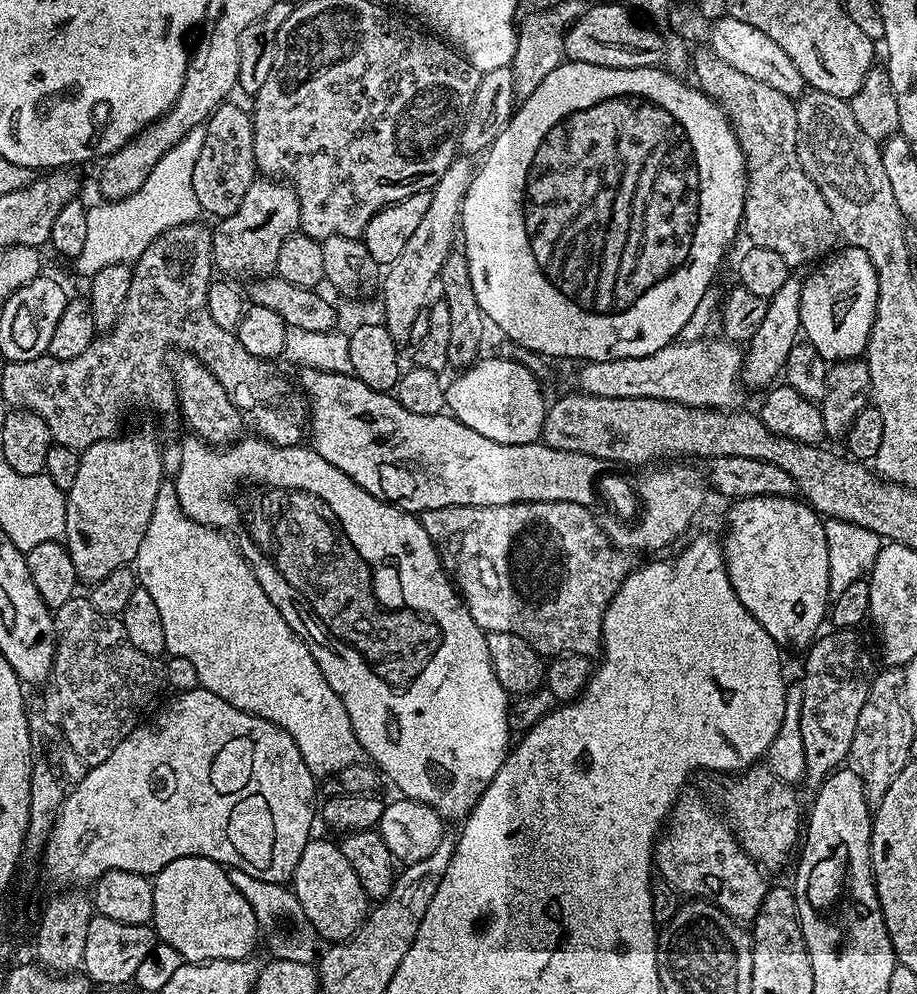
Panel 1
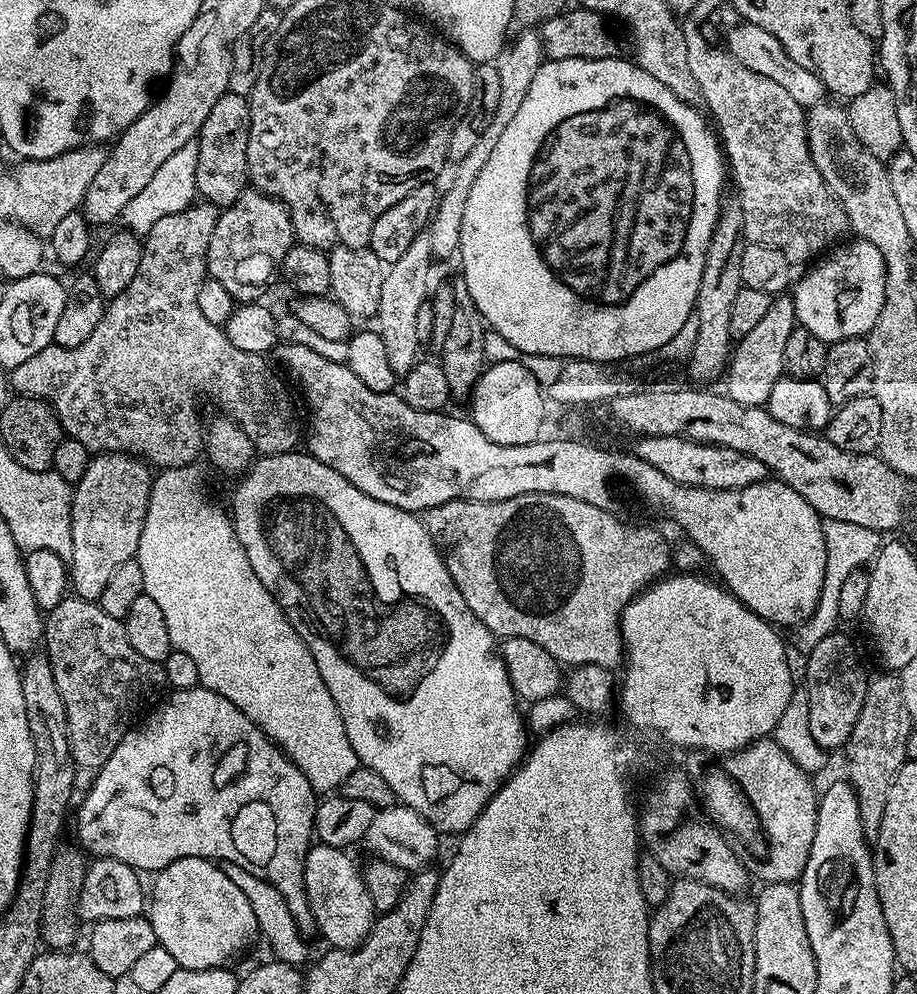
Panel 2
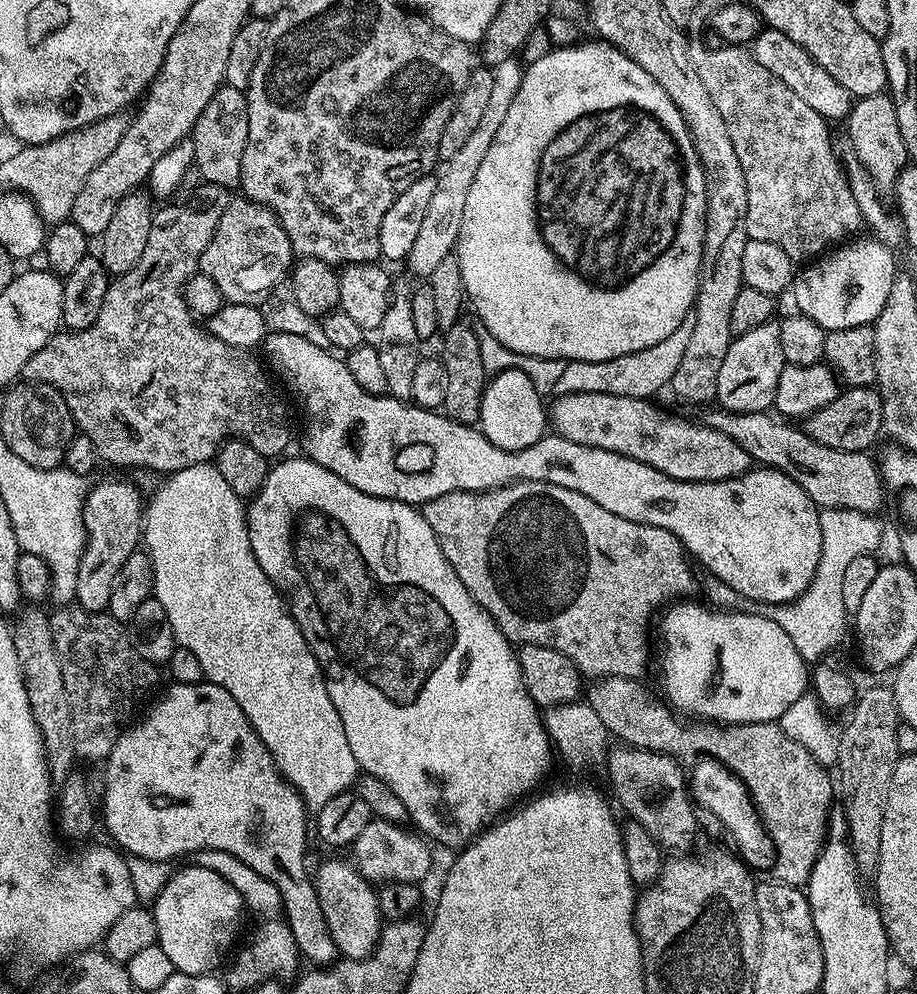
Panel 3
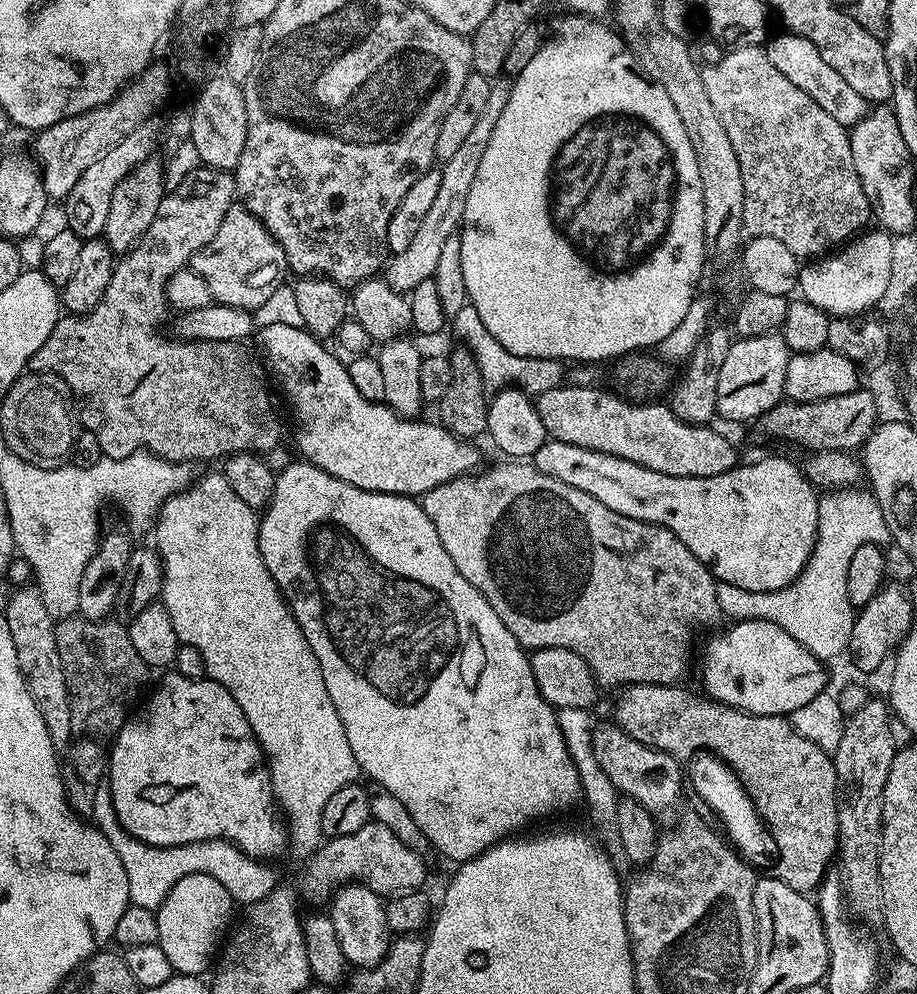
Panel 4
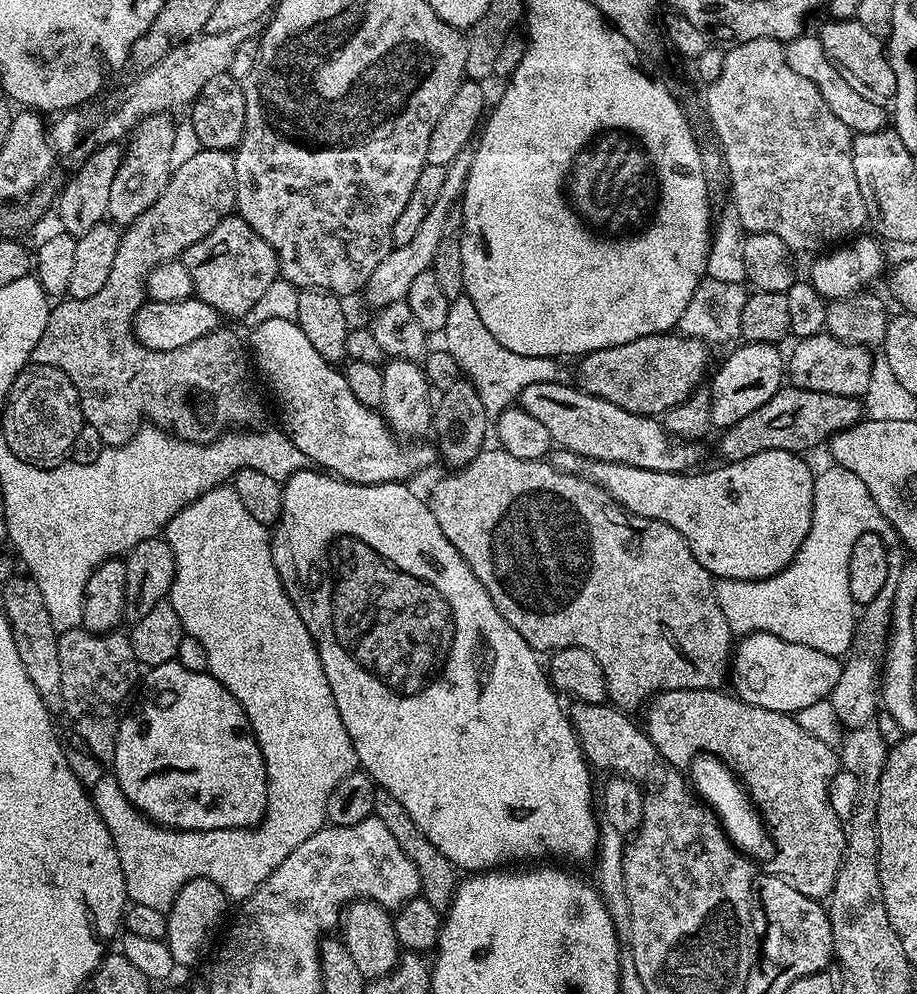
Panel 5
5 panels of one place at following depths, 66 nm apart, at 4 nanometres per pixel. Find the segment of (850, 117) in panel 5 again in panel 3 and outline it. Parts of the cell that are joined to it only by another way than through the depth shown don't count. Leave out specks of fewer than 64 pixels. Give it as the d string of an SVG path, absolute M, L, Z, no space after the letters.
M761 27L750 43L750 51L758 66L766 66L766 70L770 70L774 78L786 82L786 86L790 86L790 90L794 90L794 94L798 94L798 98L802 98L802 102L810 106L810 110L818 110L818 114L822 114L829 122L847 121L854 103L850 90L846 90L842 82L830 78L830 74L826 74L826 70L822 70L822 66L818 66L814 58L810 58L810 54L806 54L796 42L790 42L790 38L782 34L782 30Z

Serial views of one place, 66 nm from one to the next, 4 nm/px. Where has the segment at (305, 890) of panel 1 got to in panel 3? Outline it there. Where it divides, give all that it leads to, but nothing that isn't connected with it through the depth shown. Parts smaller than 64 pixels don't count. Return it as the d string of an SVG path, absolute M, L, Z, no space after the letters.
M324 860L314 872L318 902L322 902L322 914L326 914L326 926L334 937L341 957L361 960L376 948L382 927L382 917L377 900L377 889L360 875L351 863L344 860Z

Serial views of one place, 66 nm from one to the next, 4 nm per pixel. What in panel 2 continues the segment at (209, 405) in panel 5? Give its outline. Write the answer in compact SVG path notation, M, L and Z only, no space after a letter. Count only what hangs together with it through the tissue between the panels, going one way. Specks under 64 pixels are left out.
M196 202L193 203L192 207L182 210L178 214L170 214L166 218L162 218L161 221L154 222L152 229L143 237L142 247L144 253L142 254L142 262L138 266L138 274L134 274L134 282L130 282L130 286L126 286L126 290L122 294L113 296L107 301L102 314L102 322L98 322L94 334L90 334L90 338L86 338L86 342L82 342L82 346L74 346L73 348L63 348L53 343L47 344L41 352L34 354L34 358L26 358L26 362L22 362L22 366L11 369L11 387L17 393L38 396L47 400L55 408L57 416L60 417L60 427L64 429L65 437L69 440L82 442L82 446L86 446L89 453L127 452L129 456L143 458L149 465L160 470L195 465L198 460L196 455L199 452L201 455L204 448L206 435L205 425L202 420L200 424L200 412L196 409L196 403L199 402L200 396L209 396L220 407L217 409L221 413L227 414L235 420L238 426L242 426L242 430L246 430L250 442L256 447L257 453L266 456L277 456L283 452L293 451L299 445L296 444L299 440L301 443L302 420L300 424L299 418L296 417L296 404L292 401L287 386L272 373L271 366L266 362L267 359L258 354L238 350L238 346L234 346L234 342L230 342L230 338L225 334L223 327L208 321L206 314L202 314L202 306L198 306L200 287L208 276L207 254L210 246L210 234L214 234L214 226L218 222L220 214L221 209L217 208L215 204Z

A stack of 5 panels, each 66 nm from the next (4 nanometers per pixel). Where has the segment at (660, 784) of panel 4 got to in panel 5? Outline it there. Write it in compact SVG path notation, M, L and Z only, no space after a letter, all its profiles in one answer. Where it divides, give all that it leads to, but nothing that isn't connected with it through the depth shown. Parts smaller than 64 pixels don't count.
M573 703L570 708L570 719L572 729L576 731L576 737L580 743L580 749L584 751L584 758L593 769L601 768L604 774L615 774L625 776L637 782L644 782L644 779L652 772L652 767L658 764L656 747L654 742L650 742L647 731L632 721L633 717L629 713L613 706L611 703L602 704L581 704Z

